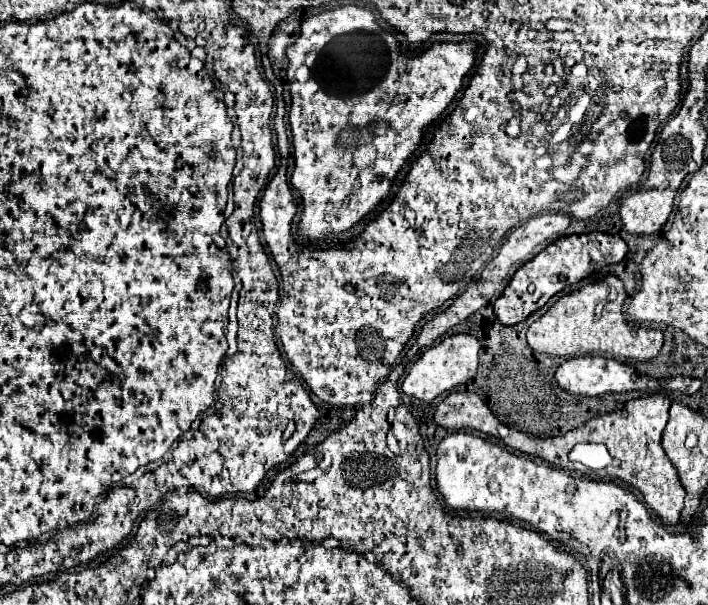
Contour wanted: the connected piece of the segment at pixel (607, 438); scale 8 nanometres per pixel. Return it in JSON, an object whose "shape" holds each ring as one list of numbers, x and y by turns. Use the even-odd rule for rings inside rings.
{"shape":[[660,393,638,397,634,401,628,401,620,411,614,411,614,413,608,413,602,417,594,417,586,425,572,429,560,437,530,437,530,435,520,433,518,429,512,427,510,435,504,439,504,443,524,455,544,459,560,469,562,467,574,469,574,463,570,463,566,455,576,443,604,443,608,447,608,453,620,461,620,471,616,477,628,485,632,485,634,489,638,489,644,495,646,505,662,519,662,523,676,525,680,519,680,511,682,511,682,503,684,503,686,493,680,485,680,479,678,479,674,465,668,461,668,457,660,445,662,431,668,423,670,403,672,401]]}

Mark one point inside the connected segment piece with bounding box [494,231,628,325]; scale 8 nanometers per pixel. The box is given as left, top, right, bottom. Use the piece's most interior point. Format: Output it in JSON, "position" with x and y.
{"position":[570,259]}

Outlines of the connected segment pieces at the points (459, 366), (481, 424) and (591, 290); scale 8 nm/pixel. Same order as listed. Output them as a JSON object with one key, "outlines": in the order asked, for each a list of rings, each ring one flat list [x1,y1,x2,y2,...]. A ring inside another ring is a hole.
{"outlines":[[[450,335,436,347,430,347,410,369,402,383,402,391,410,397,416,397,420,401,432,401,444,391,470,381,476,375,478,369,478,351,480,343,472,335]],[[450,393,434,413,434,421,448,431,480,431,496,437,496,415,476,393]],[[608,275,600,283,586,285,560,297,538,321,528,327,528,345,538,353,556,357,582,357,582,355,606,355,618,361,624,359,654,359,664,343,660,329,632,327,622,315,622,303,626,299,624,285,618,277]]]}

